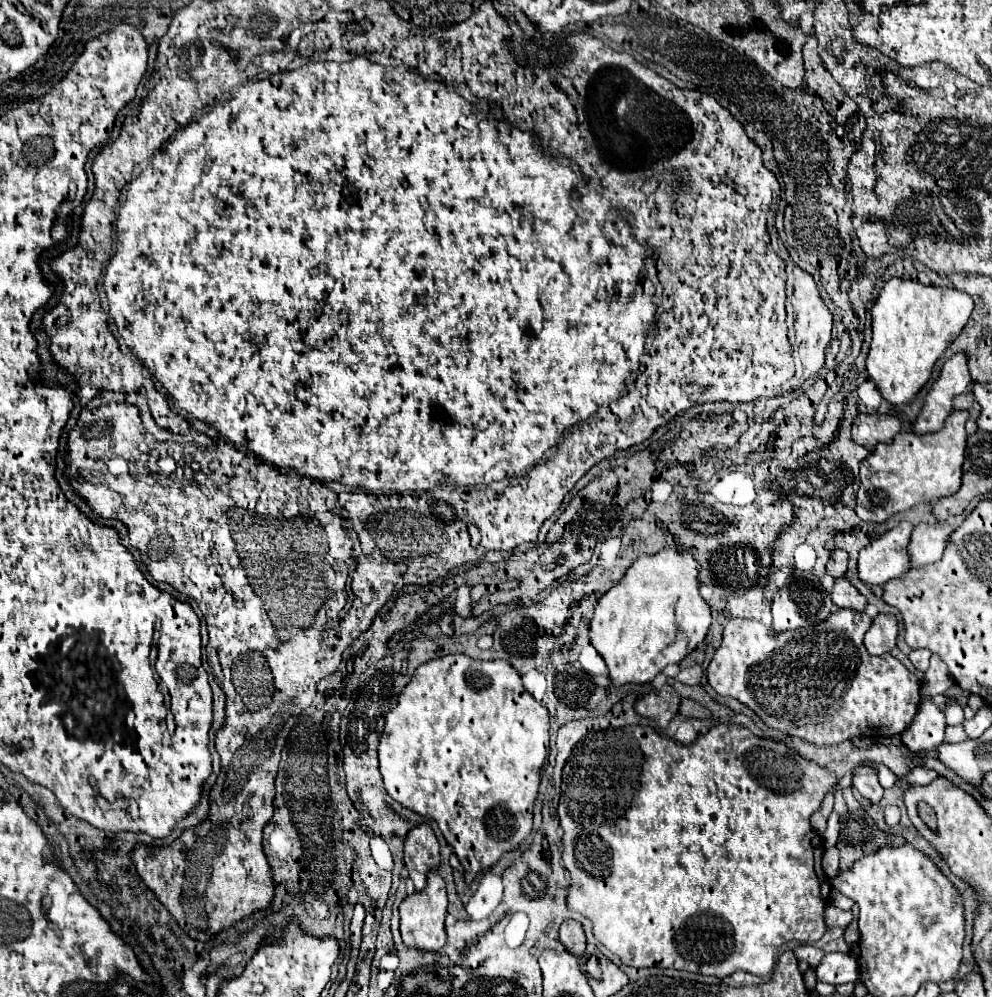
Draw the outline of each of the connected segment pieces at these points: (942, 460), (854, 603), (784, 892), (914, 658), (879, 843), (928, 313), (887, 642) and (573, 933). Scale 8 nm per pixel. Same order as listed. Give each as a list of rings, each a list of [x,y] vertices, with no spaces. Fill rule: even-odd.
[[[953,410],[945,426],[933,434],[901,432],[891,444],[879,444],[861,462],[861,484],[857,490],[855,512],[865,522],[885,522],[919,502],[931,502],[955,494],[961,486],[961,466],[965,456],[965,422],[969,412]]]
[[[837,578],[837,580],[835,580],[831,598],[833,598],[833,604],[835,604],[837,608],[851,608],[851,610],[863,612],[865,606],[867,606],[865,596],[859,594],[857,588],[855,588],[847,578]]]
[[[737,724],[713,726],[707,730],[707,734],[699,734],[697,740],[687,746],[677,744],[671,738],[659,736],[651,726],[623,726],[617,730],[609,728],[609,730],[587,734],[583,740],[577,742],[571,758],[563,768],[561,800],[557,810],[561,828],[565,832],[563,866],[569,870],[571,876],[567,908],[589,918],[593,922],[595,938],[613,954],[617,954],[621,962],[627,966],[675,968],[675,970],[697,972],[715,978],[725,978],[735,970],[745,970],[749,974],[769,978],[775,966],[777,948],[781,944],[789,940],[797,940],[801,944],[813,944],[827,930],[823,920],[823,910],[827,906],[831,884],[827,874],[821,870],[821,862],[817,862],[819,858],[815,856],[809,816],[821,806],[825,792],[829,792],[835,786],[835,782],[837,778],[831,770],[821,768],[817,762],[801,758],[799,754],[791,752],[783,742],[755,736],[745,726],[737,726]],[[743,774],[747,776],[745,792],[739,784]]]
[[[913,650],[909,654],[909,660],[913,662],[913,666],[921,672],[925,672],[929,668],[929,658],[931,658],[931,652],[929,650]]]
[[[853,810],[841,816],[841,834],[837,848],[841,852],[841,870],[849,870],[861,856],[877,852],[883,846],[899,846],[905,840],[879,830],[863,810]]]
[[[889,278],[885,282],[871,310],[873,342],[867,356],[867,374],[887,402],[899,406],[915,398],[927,384],[939,356],[961,334],[971,310],[973,298],[949,286],[923,286],[917,280],[903,278]]]
[[[877,614],[871,628],[865,634],[865,648],[869,654],[885,654],[895,648],[897,638],[897,618],[893,614]]]
[[[563,922],[561,932],[559,932],[559,940],[565,946],[565,950],[569,950],[575,956],[581,956],[585,950],[585,934],[579,922]]]

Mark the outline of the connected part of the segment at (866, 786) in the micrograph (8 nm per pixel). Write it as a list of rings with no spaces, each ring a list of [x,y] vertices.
[[[857,768],[853,776],[853,786],[861,792],[863,798],[871,800],[871,804],[877,804],[883,797],[883,788],[877,780],[877,772],[873,768]]]

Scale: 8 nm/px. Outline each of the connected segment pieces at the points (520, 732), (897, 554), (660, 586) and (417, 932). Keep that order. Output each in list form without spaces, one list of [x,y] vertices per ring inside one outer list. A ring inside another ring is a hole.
[[[455,654],[455,656],[443,656],[443,658],[435,658],[423,666],[417,668],[417,672],[413,674],[411,682],[401,690],[399,698],[397,698],[397,706],[385,716],[385,728],[381,734],[381,742],[379,742],[379,770],[383,776],[383,784],[385,784],[385,792],[397,800],[401,806],[429,816],[437,822],[439,830],[443,832],[445,840],[453,846],[463,870],[465,870],[465,882],[471,884],[475,880],[475,876],[481,870],[489,870],[499,858],[501,854],[517,848],[529,834],[531,834],[531,822],[533,822],[533,802],[535,796],[539,792],[539,780],[541,780],[541,768],[547,760],[547,746],[549,746],[549,714],[547,708],[541,706],[521,684],[521,676],[519,672],[505,660],[473,660],[469,656],[463,654]]]
[[[903,520],[865,546],[859,552],[859,578],[867,584],[885,584],[891,578],[901,578],[909,570],[905,546],[911,530],[913,526]]]
[[[665,548],[653,556],[639,556],[625,576],[597,602],[595,616],[591,620],[591,644],[605,658],[609,676],[615,686],[629,682],[651,682],[667,664],[679,664],[697,644],[705,640],[711,626],[709,604],[699,596],[697,562],[689,552],[677,552]]]
[[[437,872],[427,874],[427,886],[421,892],[415,892],[407,896],[399,904],[399,916],[401,916],[401,938],[407,946],[411,948],[421,948],[421,950],[431,950],[439,952],[445,946],[447,934],[443,928],[443,920],[447,914],[447,892],[445,892],[445,882]]]

